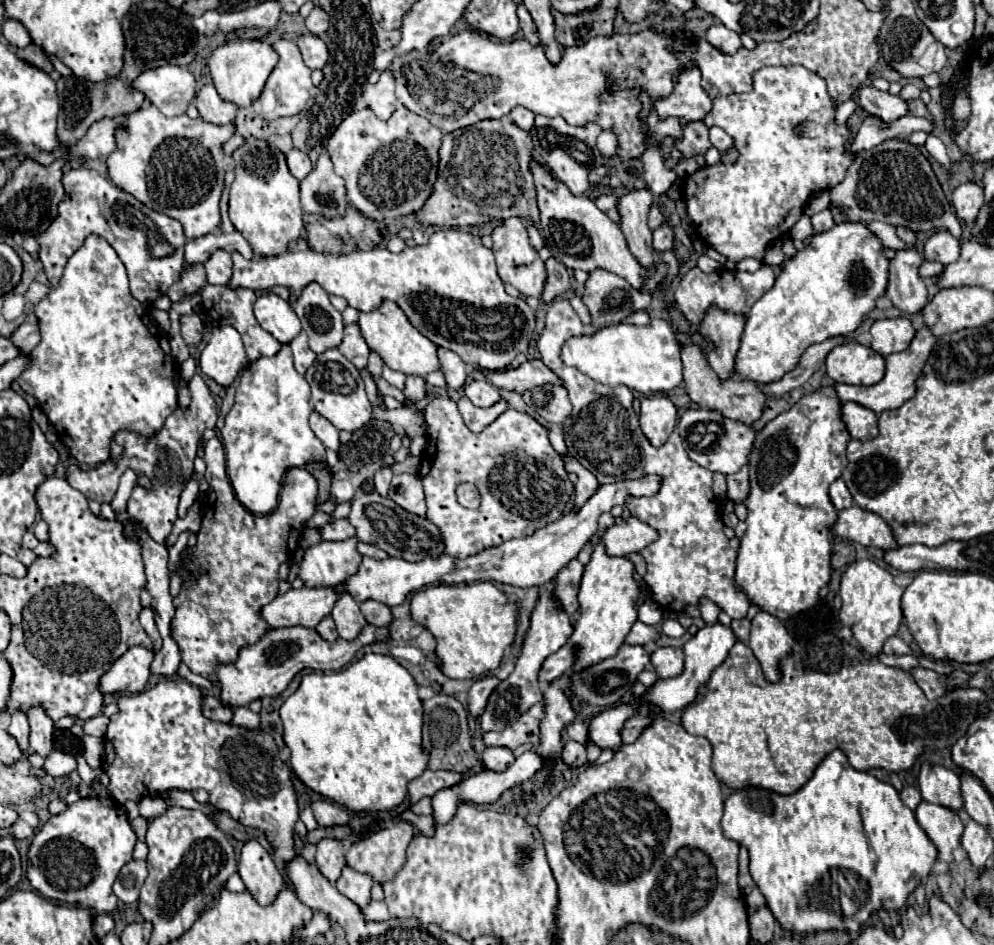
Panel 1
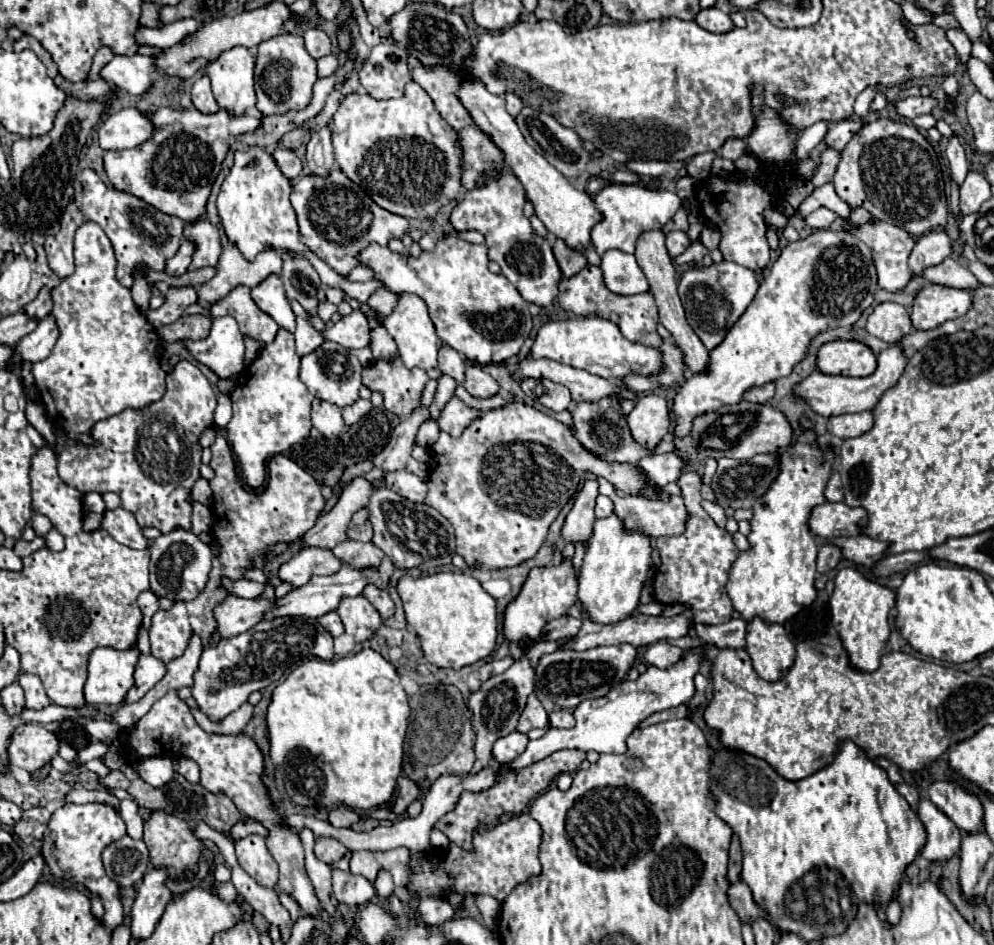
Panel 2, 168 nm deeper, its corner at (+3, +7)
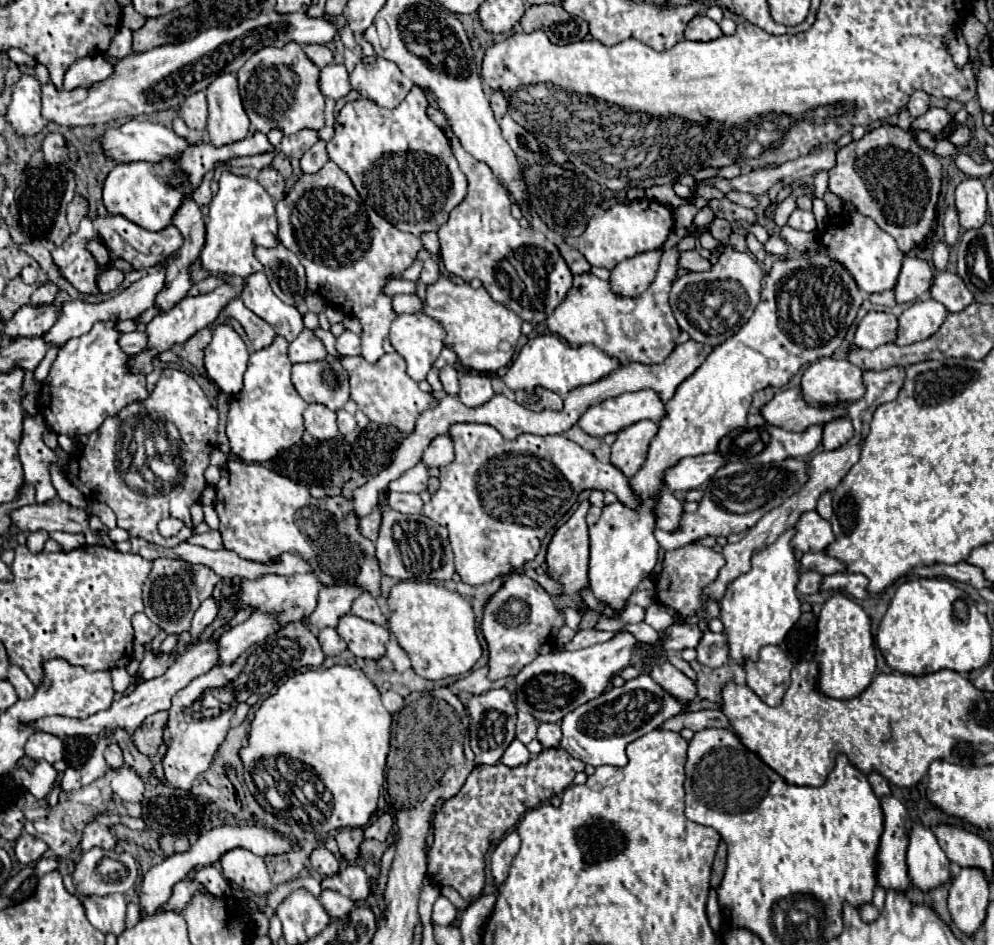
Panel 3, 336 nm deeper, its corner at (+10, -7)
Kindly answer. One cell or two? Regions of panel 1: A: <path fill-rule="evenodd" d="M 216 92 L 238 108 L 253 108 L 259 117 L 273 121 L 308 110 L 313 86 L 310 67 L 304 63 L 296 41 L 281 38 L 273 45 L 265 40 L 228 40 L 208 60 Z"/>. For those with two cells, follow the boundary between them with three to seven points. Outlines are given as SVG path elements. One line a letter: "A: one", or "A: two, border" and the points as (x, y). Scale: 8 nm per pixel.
A: two, border (273, 45), (277, 60), (251, 107)

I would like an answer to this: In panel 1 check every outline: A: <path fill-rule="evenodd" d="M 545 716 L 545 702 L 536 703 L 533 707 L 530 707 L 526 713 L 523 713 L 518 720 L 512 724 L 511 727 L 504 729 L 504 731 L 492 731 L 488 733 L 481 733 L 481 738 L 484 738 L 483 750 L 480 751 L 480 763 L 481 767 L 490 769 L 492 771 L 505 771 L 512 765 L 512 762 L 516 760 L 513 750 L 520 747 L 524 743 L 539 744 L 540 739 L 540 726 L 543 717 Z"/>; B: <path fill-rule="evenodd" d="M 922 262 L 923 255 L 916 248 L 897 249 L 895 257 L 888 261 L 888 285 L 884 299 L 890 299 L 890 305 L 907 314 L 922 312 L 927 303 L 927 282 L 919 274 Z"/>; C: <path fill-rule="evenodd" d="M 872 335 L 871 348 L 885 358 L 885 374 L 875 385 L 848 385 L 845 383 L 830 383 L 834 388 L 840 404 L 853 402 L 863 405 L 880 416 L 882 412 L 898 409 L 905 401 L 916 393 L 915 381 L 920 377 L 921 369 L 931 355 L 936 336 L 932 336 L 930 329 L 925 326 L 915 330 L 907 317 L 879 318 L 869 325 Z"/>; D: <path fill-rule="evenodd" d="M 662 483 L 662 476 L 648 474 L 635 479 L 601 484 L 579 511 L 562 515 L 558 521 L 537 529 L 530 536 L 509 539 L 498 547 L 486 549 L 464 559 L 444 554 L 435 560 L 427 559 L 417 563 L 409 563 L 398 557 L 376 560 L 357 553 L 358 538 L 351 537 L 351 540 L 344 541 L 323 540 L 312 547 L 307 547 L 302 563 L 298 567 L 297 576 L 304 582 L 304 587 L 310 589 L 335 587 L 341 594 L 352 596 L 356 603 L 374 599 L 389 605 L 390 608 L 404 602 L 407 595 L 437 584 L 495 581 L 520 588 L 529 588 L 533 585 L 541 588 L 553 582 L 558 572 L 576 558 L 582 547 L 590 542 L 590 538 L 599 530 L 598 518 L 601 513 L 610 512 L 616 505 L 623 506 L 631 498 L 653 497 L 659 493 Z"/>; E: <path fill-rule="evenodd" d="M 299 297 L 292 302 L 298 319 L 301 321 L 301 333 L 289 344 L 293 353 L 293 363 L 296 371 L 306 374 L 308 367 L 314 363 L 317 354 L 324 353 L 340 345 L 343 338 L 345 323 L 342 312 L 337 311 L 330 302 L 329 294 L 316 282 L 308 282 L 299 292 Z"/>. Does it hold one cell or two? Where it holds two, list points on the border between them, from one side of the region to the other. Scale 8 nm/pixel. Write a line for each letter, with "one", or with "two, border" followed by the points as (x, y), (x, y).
A: two, border (484, 746), (499, 745), (512, 750)
B: one
C: two, border (916, 330), (909, 345), (904, 350), (892, 352), (885, 358)
D: two, border (362, 555), (355, 571), (334, 586)
E: two, border (301, 330), (307, 337), (308, 345), (317, 353)

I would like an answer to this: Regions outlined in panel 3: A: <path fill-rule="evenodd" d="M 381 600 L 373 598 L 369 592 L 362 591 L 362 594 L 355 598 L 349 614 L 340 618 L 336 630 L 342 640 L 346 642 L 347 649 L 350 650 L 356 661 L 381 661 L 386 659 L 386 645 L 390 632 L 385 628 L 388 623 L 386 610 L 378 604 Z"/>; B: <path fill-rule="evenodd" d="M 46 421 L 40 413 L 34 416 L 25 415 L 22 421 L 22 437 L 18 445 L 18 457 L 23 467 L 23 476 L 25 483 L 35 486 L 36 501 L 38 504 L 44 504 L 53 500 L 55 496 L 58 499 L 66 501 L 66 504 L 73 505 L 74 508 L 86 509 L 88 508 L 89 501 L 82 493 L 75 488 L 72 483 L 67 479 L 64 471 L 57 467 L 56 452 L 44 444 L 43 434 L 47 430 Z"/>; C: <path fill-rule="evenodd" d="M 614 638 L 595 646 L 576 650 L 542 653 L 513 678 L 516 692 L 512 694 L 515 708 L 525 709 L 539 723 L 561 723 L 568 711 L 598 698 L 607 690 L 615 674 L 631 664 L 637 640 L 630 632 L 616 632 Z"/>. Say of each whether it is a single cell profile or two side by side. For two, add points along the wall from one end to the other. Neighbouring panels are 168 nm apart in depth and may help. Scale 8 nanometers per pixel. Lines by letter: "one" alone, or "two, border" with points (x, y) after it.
A: two, border (349, 614), (352, 613), (384, 626)
B: two, border (55, 464), (49, 468), (49, 473), (51, 483), (57, 494)
C: one

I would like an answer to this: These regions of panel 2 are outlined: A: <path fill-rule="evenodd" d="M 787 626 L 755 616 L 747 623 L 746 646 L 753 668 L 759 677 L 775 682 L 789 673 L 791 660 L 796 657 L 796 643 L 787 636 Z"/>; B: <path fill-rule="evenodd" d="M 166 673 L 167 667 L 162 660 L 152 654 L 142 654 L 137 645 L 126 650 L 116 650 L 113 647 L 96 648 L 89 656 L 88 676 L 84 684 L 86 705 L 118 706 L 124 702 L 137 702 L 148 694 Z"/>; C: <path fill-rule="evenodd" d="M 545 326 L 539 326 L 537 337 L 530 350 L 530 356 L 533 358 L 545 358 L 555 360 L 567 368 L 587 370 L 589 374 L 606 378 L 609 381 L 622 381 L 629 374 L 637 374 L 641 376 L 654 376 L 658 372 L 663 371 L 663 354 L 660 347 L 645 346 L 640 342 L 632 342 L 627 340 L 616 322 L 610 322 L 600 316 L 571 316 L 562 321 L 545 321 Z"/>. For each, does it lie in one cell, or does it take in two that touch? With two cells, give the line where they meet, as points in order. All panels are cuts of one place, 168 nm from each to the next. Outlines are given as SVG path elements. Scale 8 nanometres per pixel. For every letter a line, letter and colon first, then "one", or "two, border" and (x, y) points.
A: one
B: two, border (141, 653), (133, 670), (134, 682), (126, 692), (124, 701)
C: one

